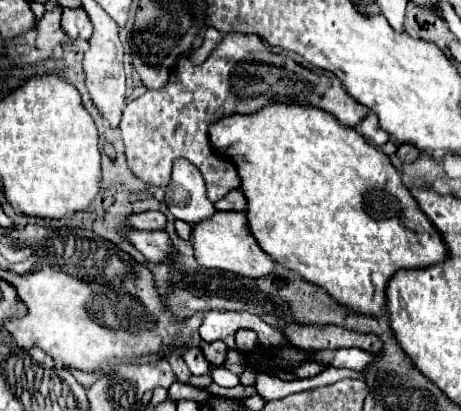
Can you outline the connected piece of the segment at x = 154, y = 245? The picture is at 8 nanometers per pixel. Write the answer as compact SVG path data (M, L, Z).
M126 229L124 231L128 241L144 253L144 257L152 263L158 263L160 259L168 259L172 253L172 241L166 231L138 231L138 229Z

